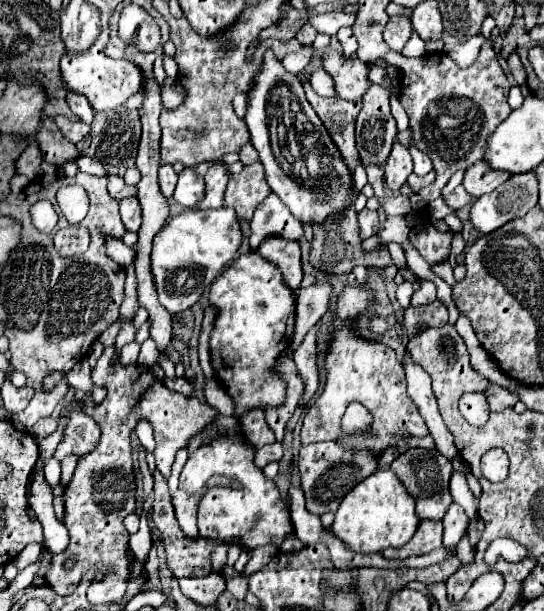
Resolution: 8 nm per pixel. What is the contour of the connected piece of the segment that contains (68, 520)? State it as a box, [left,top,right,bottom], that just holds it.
[46,347,218,595]

